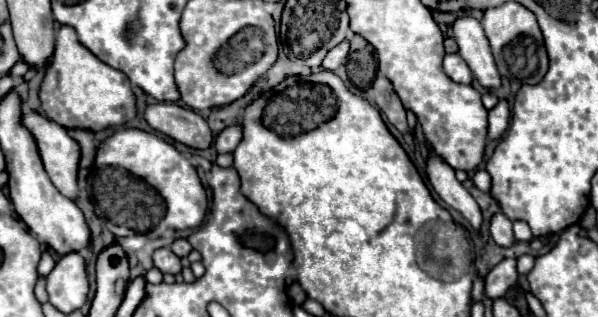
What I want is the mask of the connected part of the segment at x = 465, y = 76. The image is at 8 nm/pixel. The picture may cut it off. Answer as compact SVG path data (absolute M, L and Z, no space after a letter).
M446 54L444 58L444 72L460 84L472 84L472 72L468 68L468 64L464 64L464 60L458 54Z

